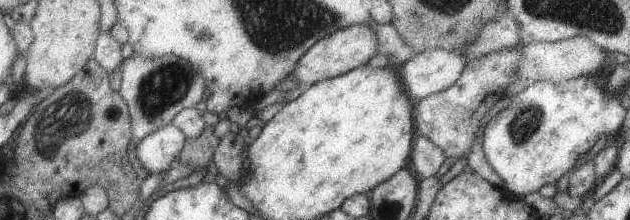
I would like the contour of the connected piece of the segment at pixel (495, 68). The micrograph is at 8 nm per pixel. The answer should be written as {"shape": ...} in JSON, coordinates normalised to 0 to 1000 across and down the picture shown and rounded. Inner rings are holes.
{"shape":[[[822,191],[813,218],[797,218],[790,236],[778,236],[746,273],[738,291],[727,364],[722,364],[721,382],[708,409],[681,427],[656,464],[654,555],[659,605],[698,673],[702,700],[708,723],[714,723],[717,745],[730,714],[740,723],[746,668],[756,641],[762,545],[773,509],[786,514],[787,495],[798,473],[803,455],[802,400],[822,345],[819,318],[822,318],[829,205],[829,191]]]}

